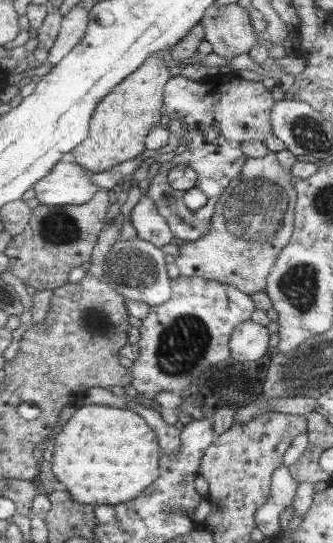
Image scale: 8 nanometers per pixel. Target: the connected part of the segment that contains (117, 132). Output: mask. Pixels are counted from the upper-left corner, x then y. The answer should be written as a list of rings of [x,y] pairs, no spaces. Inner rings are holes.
[[[162,53],[151,55],[145,64],[124,83],[116,87],[98,107],[91,125],[90,137],[72,153],[72,159],[88,171],[102,173],[116,165],[140,157],[147,148],[147,137],[158,127],[167,108],[167,85],[173,78]]]

